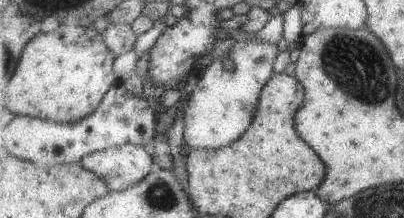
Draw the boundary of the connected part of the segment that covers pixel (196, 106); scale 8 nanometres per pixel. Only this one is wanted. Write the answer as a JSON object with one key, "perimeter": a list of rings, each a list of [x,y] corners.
{"perimeter":[[[256,38],[240,41],[230,49],[229,63],[217,59],[205,67],[183,112],[183,143],[195,150],[218,150],[235,143],[253,123],[263,88],[276,73],[274,63],[282,47]]]}

